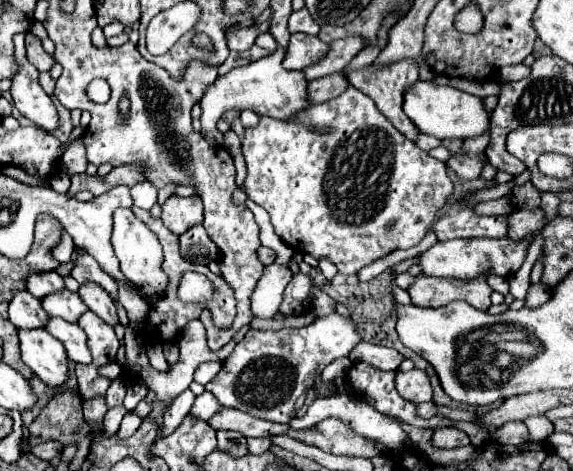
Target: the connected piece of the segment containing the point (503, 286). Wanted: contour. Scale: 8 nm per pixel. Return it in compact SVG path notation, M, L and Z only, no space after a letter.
M487 276L487 284L495 290L495 292L499 292L499 294L509 294L509 282L507 282L507 278L499 278L499 276Z

